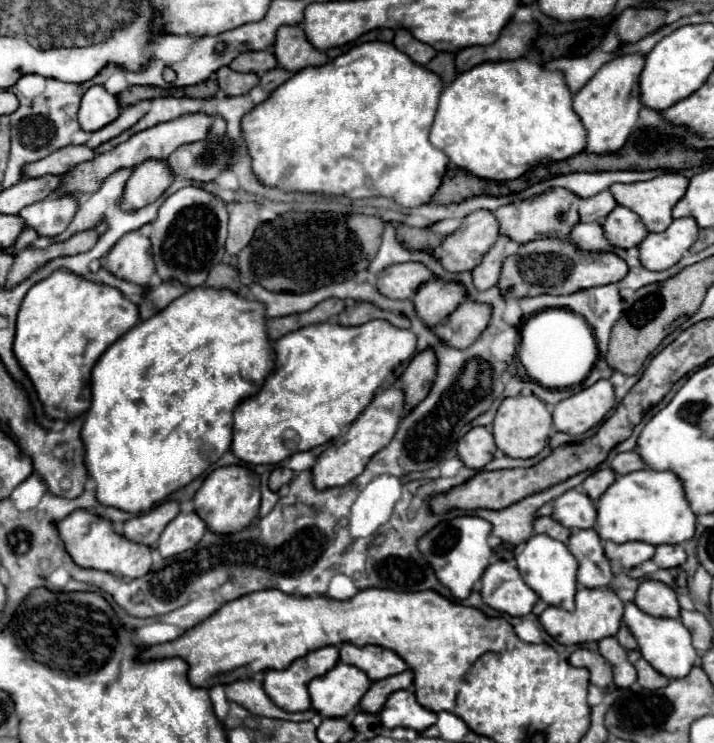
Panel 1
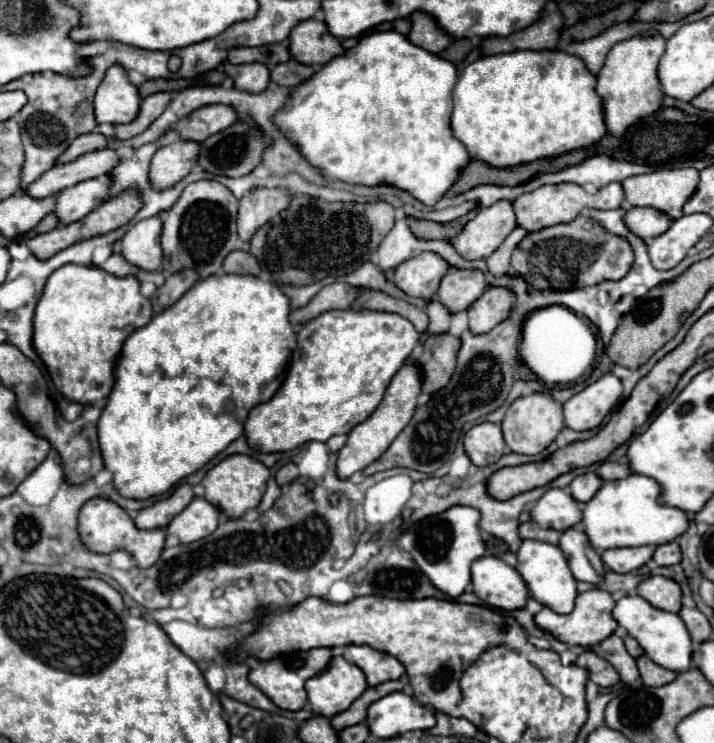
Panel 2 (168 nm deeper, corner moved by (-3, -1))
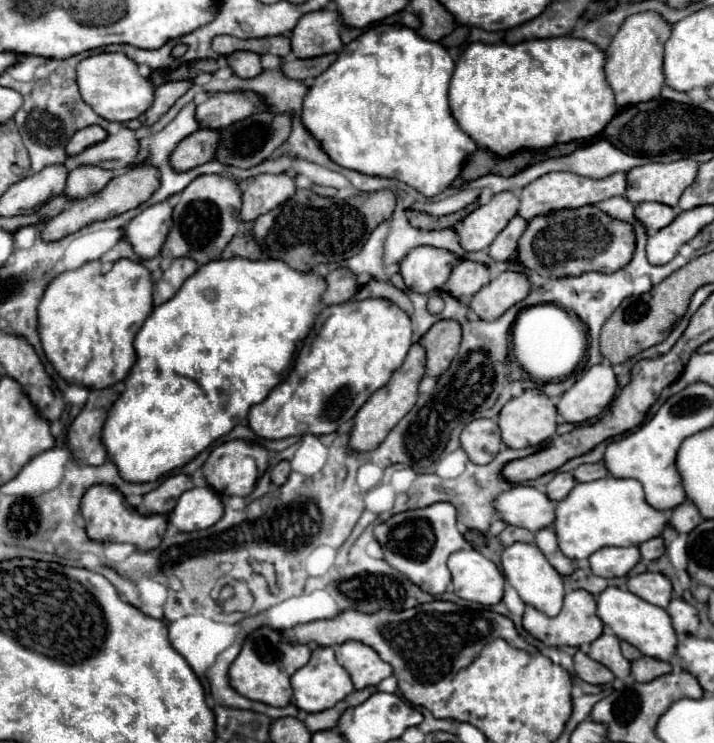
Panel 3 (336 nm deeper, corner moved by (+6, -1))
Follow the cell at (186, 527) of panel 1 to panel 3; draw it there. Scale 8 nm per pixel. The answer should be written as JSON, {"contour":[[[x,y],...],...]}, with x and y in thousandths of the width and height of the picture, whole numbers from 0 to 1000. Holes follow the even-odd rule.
{"contour":[[[270,655],[251,669],[248,682],[237,693],[237,704],[254,717],[268,717],[301,707],[310,690],[312,677],[307,664],[296,655]]]}

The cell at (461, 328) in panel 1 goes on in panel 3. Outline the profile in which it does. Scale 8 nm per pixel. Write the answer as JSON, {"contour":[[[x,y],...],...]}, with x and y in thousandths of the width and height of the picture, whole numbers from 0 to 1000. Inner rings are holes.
{"contour":[[[707,365],[690,373],[679,386],[674,386],[674,392],[660,400],[657,416],[676,432],[693,432],[724,405],[735,402],[741,392],[744,381],[735,370]]]}

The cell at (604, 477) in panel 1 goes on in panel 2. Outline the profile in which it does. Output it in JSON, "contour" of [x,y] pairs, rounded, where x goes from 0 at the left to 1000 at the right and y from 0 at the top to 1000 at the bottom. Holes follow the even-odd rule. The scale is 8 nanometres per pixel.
{"contour":[[[818,637],[818,639],[804,642],[804,647],[796,653],[796,661],[804,669],[804,674],[821,677],[832,669],[832,664],[840,655],[843,655],[843,645],[835,637]]]}

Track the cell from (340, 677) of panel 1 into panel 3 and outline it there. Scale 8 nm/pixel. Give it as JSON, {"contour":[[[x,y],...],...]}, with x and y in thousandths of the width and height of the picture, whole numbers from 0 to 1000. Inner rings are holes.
{"contour":[[[452,871],[447,876],[441,876],[436,882],[436,890],[408,911],[408,925],[410,925],[410,946],[427,960],[447,960],[447,957],[464,954],[472,943],[480,943],[494,930],[492,911],[472,892],[464,871]]]}

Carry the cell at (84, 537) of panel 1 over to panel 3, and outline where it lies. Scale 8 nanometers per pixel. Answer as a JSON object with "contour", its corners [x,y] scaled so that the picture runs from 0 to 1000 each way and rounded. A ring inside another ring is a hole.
{"contour":[[[130,653],[113,672],[113,693],[119,699],[119,715],[127,728],[161,728],[183,731],[195,742],[217,739],[234,712],[231,696],[197,696],[186,682],[178,680],[175,669],[155,653]]]}

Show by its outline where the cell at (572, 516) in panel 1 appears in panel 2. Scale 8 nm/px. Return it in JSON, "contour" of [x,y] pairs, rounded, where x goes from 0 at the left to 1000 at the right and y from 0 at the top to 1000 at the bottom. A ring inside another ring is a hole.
{"contour":[[[768,658],[742,685],[742,701],[762,712],[793,715],[812,704],[815,682],[790,658]]]}

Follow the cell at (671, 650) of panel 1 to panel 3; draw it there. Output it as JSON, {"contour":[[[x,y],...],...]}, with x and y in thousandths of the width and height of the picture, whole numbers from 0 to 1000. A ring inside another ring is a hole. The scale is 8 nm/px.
{"contour":[[[850,790],[836,803],[836,828],[839,833],[853,841],[861,855],[887,871],[892,871],[901,882],[917,884],[923,890],[937,890],[948,873],[948,855],[937,836],[937,825],[920,814],[906,812],[903,806],[887,801],[884,795],[873,795],[867,790]]]}

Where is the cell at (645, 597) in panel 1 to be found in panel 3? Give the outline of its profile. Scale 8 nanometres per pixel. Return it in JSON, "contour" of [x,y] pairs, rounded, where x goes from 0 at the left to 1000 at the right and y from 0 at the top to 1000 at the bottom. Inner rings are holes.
{"contour":[[[909,769],[881,777],[878,793],[920,817],[934,817],[940,809],[940,798],[943,798],[940,782],[931,774],[909,771]]]}

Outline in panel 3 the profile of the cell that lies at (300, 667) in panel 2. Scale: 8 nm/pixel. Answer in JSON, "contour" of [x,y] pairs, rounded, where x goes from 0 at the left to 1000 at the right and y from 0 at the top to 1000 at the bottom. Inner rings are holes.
{"contour":[[[366,844],[343,860],[338,879],[321,898],[321,917],[326,927],[332,927],[332,933],[338,933],[340,938],[349,938],[354,943],[366,943],[382,952],[399,952],[410,941],[410,927],[405,914],[416,900],[433,892],[433,884],[436,884],[436,873],[430,868],[396,865],[391,849]]]}

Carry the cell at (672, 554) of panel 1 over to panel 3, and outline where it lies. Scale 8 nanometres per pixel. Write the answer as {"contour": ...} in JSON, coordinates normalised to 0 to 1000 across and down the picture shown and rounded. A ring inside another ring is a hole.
{"contour":[[[917,723],[917,725],[909,725],[909,728],[898,731],[895,739],[898,739],[898,750],[903,755],[917,755],[931,744],[931,734],[929,734],[926,723]]]}

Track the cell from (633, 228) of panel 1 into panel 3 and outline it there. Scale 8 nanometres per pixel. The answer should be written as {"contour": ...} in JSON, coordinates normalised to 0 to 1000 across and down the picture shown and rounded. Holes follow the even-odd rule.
{"contour":[[[895,273],[889,279],[889,295],[903,306],[906,314],[920,314],[948,292],[948,284],[926,273]]]}

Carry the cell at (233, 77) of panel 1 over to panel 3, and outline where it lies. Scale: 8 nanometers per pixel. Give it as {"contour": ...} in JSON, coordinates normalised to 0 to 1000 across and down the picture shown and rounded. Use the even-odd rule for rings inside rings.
{"contour":[[[349,69],[324,71],[318,77],[318,87],[338,106],[354,106],[354,104],[360,104],[368,96],[366,87],[363,87],[363,74],[360,71],[349,71]]]}

